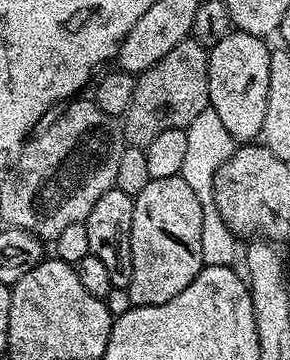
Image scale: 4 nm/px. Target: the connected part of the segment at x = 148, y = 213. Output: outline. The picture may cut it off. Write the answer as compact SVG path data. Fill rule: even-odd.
M182 176L157 178L134 196L133 206L133 278L125 290L132 305L148 308L169 302L197 278L204 268L201 254L201 202Z

